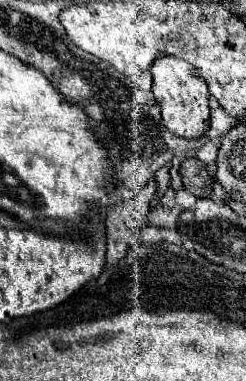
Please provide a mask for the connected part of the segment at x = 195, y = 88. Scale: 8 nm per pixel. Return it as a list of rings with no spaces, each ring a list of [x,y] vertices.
[[[160,57],[152,65],[152,93],[162,109],[162,123],[170,133],[184,139],[198,139],[210,129],[210,107],[208,107],[208,85],[198,77],[198,71],[176,57]]]

